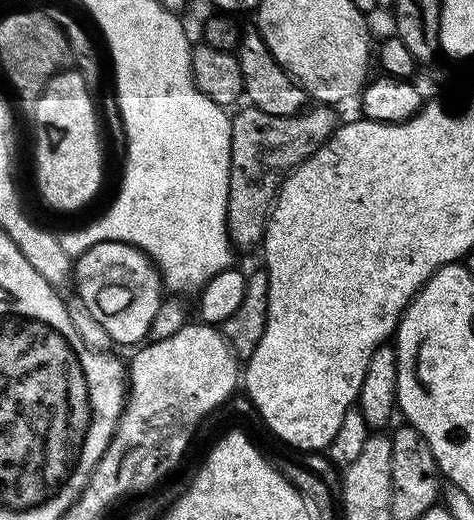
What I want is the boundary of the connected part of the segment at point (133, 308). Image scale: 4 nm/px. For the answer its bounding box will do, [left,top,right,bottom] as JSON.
[73,241,165,343]

